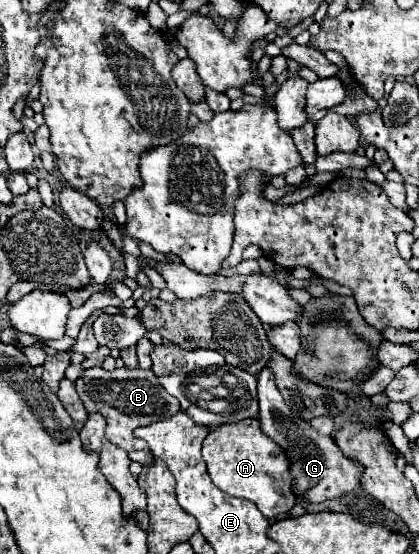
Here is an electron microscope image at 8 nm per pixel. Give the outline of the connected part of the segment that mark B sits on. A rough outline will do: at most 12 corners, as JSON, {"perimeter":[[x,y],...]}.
{"perimeter":[[90,367],[74,385],[108,441],[148,449],[136,427],[180,409],[150,369]]}

